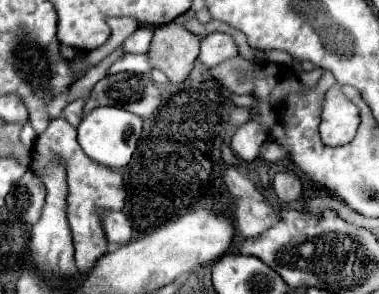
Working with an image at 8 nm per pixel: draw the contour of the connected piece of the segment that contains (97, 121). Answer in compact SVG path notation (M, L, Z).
M99 106L81 120L81 124L77 128L77 140L83 148L83 152L91 160L115 170L115 168L123 168L129 164L129 160L137 148L137 140L141 138L141 130L143 130L143 118L135 116L133 112L115 108L115 106Z

